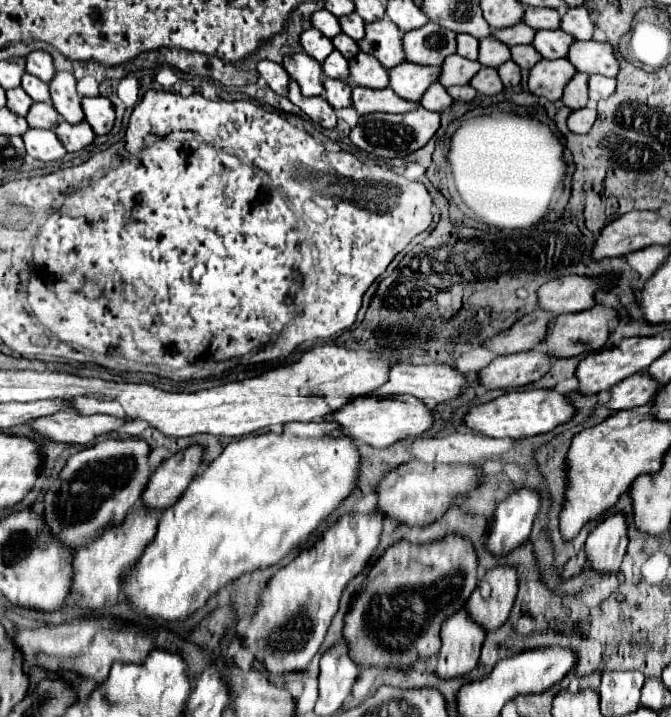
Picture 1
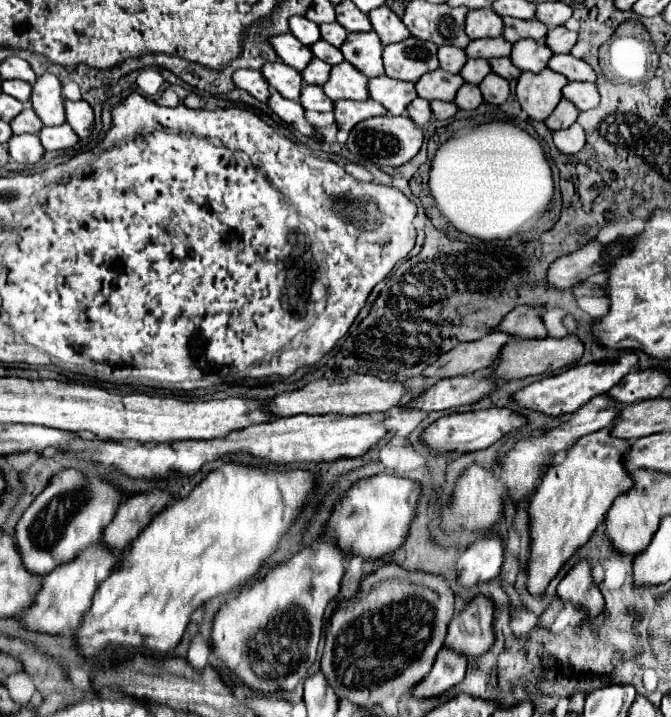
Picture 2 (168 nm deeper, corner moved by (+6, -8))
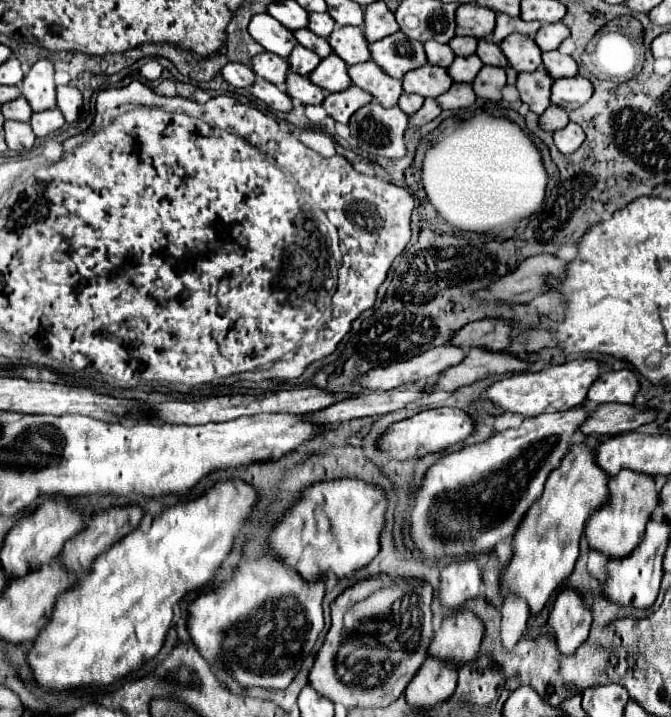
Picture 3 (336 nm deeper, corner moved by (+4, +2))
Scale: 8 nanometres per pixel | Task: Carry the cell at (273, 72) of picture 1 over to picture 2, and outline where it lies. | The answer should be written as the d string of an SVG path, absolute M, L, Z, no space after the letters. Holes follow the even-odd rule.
M238 69L232 73L232 83L236 89L242 89L256 97L258 101L266 101L270 95L270 87L266 79L256 69Z

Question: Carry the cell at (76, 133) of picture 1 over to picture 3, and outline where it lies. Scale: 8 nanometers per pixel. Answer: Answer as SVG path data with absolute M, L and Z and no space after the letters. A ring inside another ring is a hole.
M50 109L50 111L40 111L40 113L34 113L32 119L30 119L30 125L36 133L36 137L48 137L50 133L58 131L62 125L64 125L64 117L58 109Z

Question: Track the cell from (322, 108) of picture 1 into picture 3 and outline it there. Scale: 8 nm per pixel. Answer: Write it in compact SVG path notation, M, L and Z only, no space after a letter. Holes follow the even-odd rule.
M256 79L254 87L252 87L252 95L258 97L260 101L264 101L266 105L270 105L272 109L292 111L292 97L266 79Z

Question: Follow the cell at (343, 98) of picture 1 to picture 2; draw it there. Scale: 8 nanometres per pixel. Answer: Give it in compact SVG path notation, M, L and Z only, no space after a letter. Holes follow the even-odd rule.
M304 85L302 87L300 105L304 109L314 109L314 111L332 111L332 107L334 107L334 103L316 85Z

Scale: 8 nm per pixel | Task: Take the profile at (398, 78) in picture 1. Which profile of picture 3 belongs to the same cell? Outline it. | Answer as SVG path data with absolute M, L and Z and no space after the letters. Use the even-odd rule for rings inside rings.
M374 61L368 63L358 63L348 69L354 85L360 89L372 93L372 97L382 105L382 107L394 107L398 103L398 97L402 95L402 81L392 79L388 73L382 73Z

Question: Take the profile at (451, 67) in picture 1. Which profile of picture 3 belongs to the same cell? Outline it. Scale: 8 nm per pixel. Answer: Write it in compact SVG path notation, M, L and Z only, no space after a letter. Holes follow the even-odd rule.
M424 65L406 73L402 83L406 93L418 93L422 97L438 97L446 93L454 81L450 81L446 69L442 69L440 65Z

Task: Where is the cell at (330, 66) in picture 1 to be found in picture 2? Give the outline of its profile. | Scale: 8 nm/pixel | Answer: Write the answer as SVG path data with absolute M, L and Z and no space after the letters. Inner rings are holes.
M314 57L314 59L304 67L304 71L302 71L300 75L302 75L302 81L304 81L304 83L324 85L324 83L328 81L330 69L332 69L332 67L328 67L324 61L320 61L320 59Z

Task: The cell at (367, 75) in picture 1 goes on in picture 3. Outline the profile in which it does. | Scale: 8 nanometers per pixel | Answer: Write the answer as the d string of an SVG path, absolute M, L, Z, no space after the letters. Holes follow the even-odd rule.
M338 55L324 57L322 63L314 69L314 73L310 73L310 81L314 81L318 87L326 89L328 93L344 91L344 89L352 87L352 81L348 75L348 65Z

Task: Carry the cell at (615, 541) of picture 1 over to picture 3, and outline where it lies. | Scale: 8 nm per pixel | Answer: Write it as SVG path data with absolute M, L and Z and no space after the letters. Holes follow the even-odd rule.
M566 587L558 593L548 617L548 625L554 629L560 653L564 655L574 653L588 639L592 611L578 589Z

